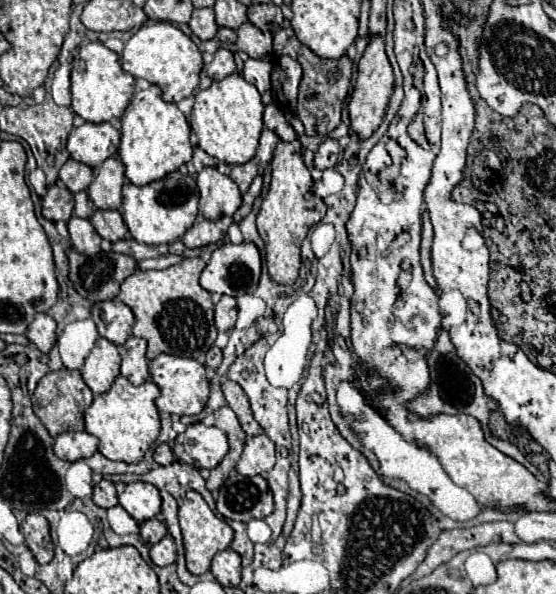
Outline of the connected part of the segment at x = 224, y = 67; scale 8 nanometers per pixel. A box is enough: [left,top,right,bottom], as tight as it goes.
[206,49,236,81]

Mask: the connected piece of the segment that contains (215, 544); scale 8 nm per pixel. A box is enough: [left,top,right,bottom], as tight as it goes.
[180,491,234,575]

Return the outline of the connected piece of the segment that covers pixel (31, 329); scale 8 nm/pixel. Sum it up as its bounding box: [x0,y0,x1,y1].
[26,313,56,353]

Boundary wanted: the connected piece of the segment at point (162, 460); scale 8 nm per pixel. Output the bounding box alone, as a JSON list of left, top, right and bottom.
[154,443,174,465]

